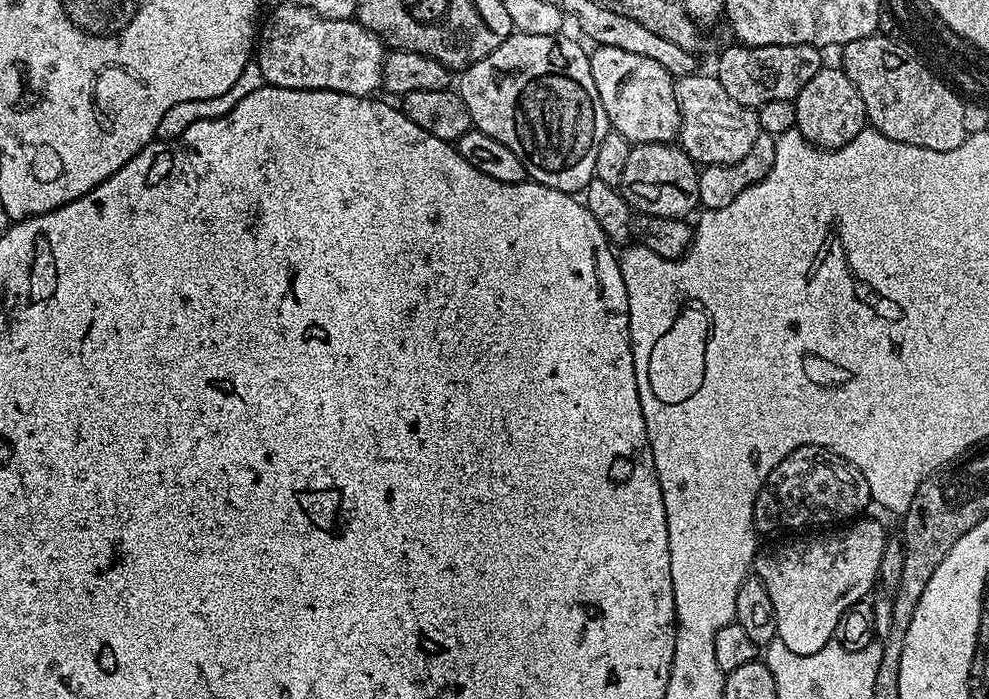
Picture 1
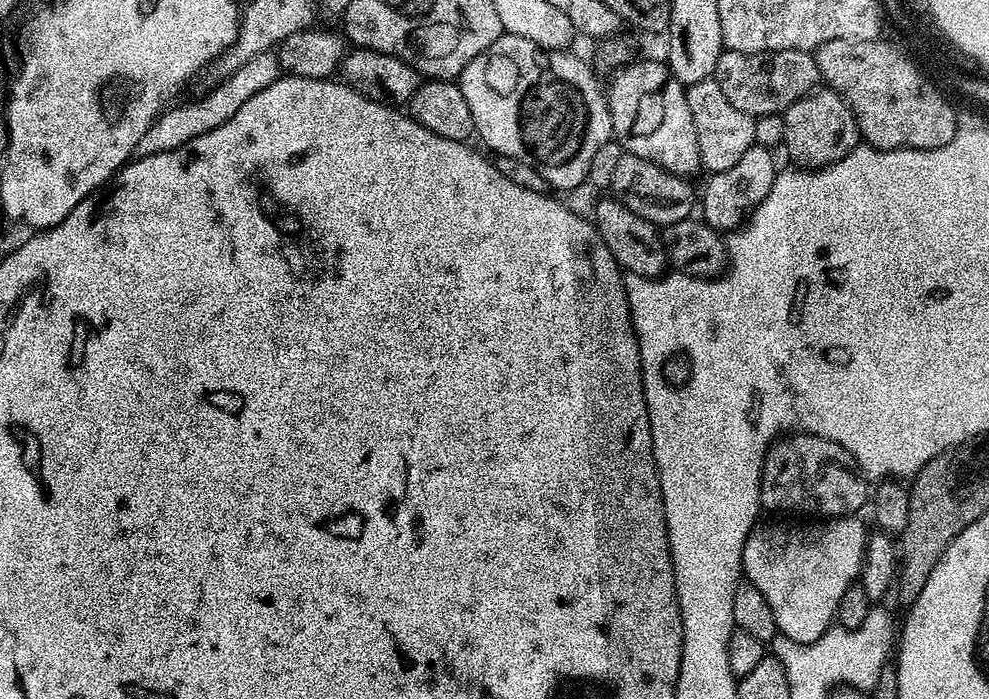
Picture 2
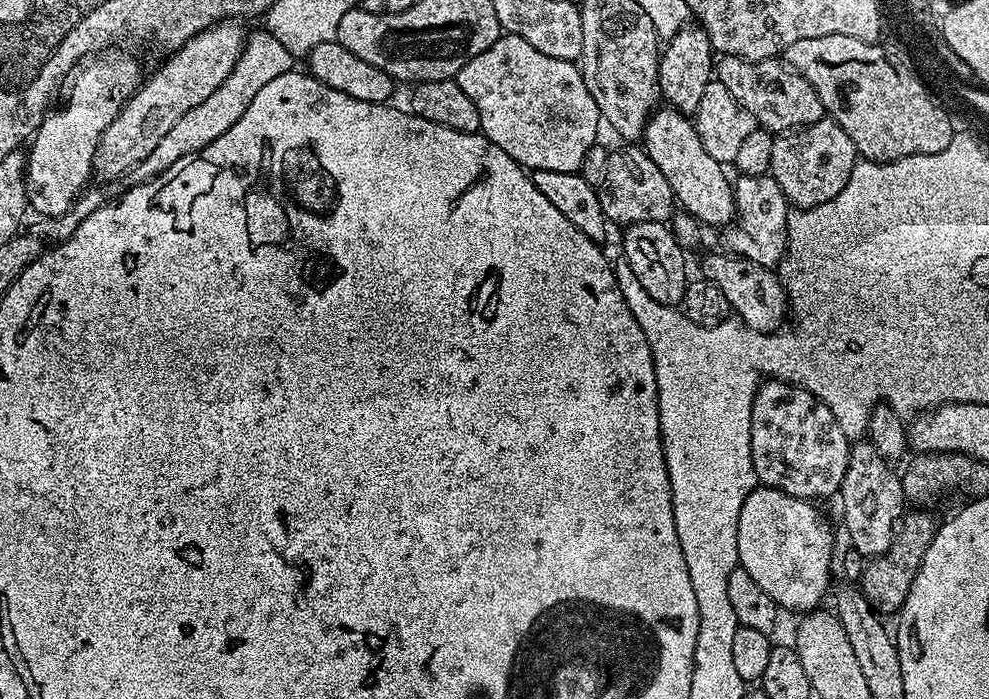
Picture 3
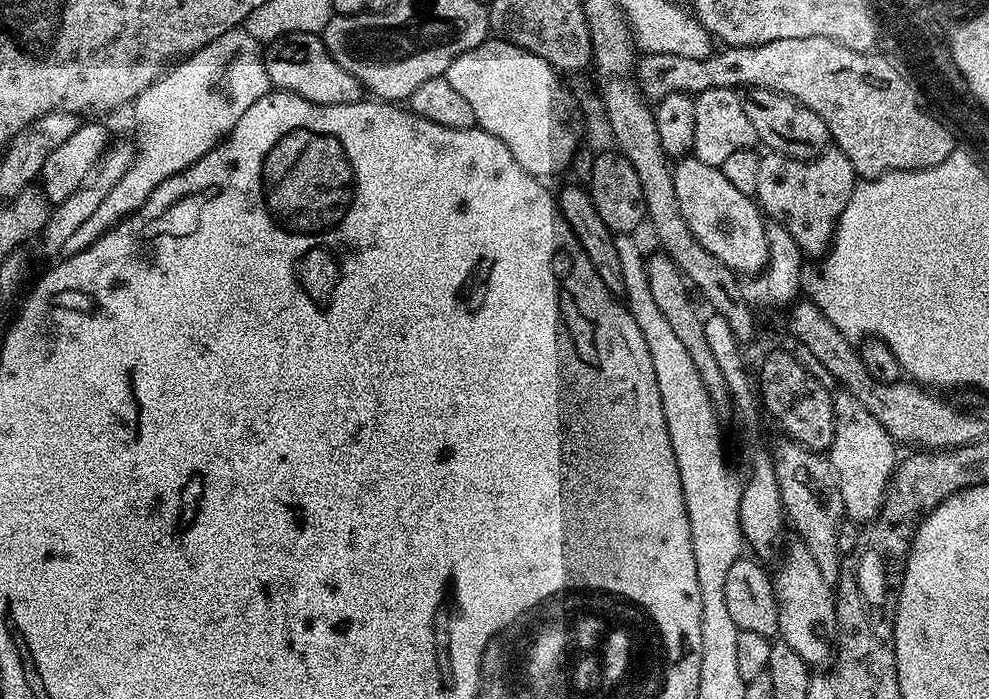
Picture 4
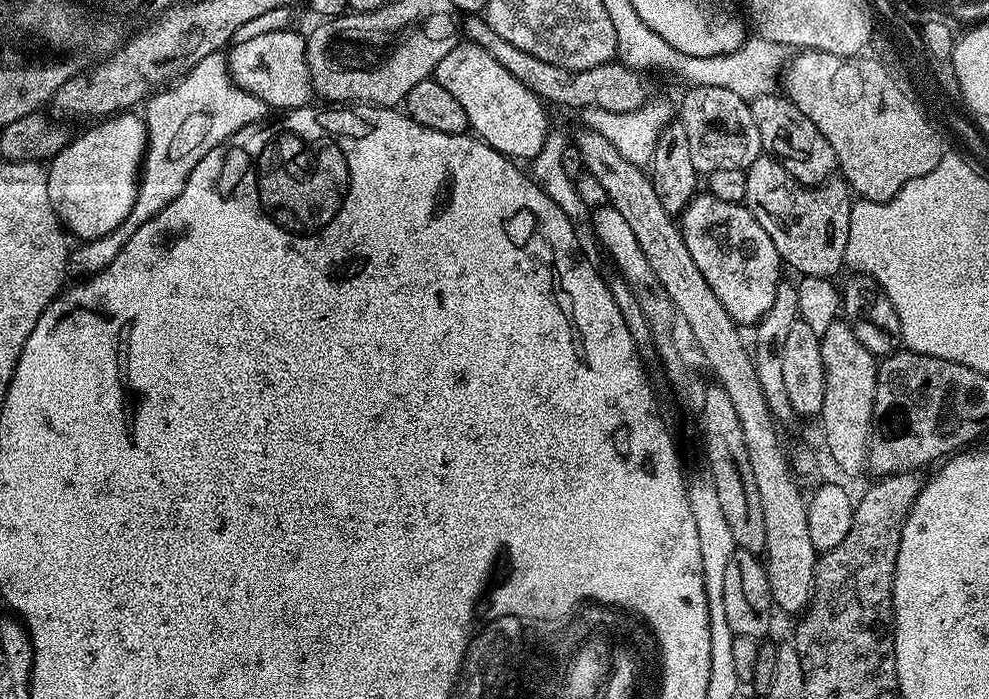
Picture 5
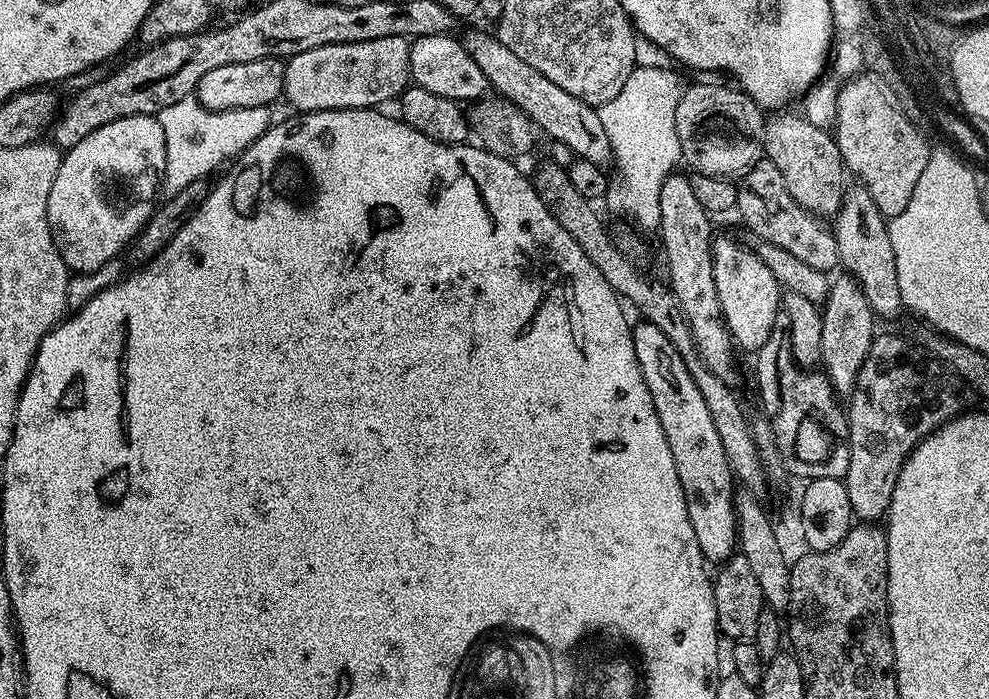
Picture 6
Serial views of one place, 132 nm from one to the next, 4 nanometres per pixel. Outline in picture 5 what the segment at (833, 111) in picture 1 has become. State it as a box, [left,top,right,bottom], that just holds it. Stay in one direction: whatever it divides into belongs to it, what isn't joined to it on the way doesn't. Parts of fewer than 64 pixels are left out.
[744,154,854,278]

